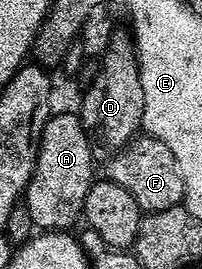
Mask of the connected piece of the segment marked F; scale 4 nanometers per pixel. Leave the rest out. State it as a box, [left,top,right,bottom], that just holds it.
[108,134,185,212]

